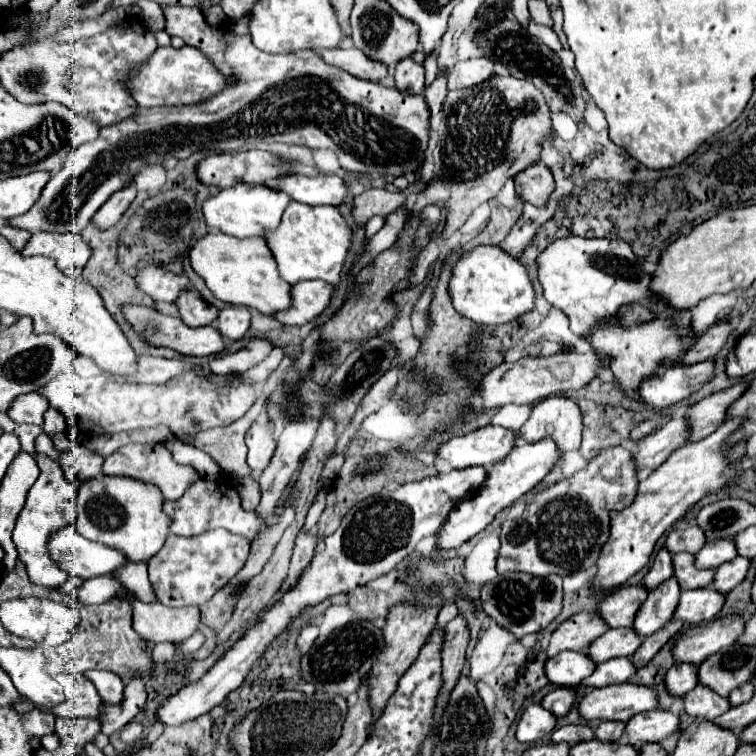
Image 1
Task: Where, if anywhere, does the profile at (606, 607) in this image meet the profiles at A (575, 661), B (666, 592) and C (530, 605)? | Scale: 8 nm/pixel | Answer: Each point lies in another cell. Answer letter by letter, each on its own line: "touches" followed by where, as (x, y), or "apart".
A: apart
B: touches (639, 608)
C: apart

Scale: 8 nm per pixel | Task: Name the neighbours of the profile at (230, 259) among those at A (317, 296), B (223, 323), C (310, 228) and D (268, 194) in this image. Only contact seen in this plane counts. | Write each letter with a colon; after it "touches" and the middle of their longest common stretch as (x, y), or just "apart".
A: touches (289, 304)
B: touches (241, 305)
C: touches (275, 261)
D: touches (234, 235)

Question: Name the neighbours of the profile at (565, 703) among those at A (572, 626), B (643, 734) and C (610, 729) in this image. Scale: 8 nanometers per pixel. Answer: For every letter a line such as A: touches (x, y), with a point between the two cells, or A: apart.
A: apart
B: apart
C: apart

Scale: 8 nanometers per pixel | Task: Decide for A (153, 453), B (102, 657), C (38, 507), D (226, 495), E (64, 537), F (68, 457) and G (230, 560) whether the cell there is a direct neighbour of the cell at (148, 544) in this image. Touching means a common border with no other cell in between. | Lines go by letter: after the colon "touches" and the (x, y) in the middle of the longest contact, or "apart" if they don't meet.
A: touches (137, 479)
B: apart
C: touches (75, 504)
D: touches (167, 515)
E: touches (100, 543)
F: touches (89, 478)
G: touches (160, 549)

